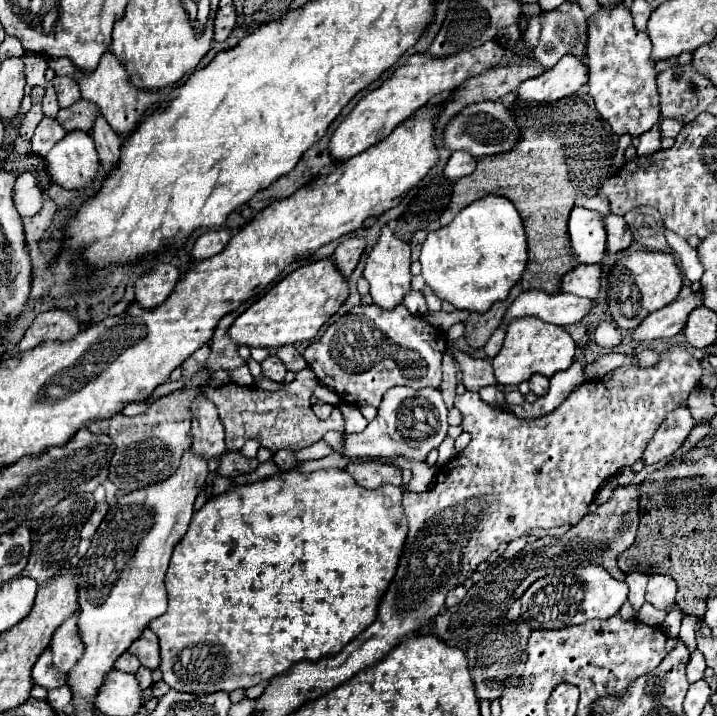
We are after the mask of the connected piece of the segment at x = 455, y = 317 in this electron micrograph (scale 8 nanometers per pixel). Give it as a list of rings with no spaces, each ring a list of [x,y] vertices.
[[[456,310],[456,312],[452,312],[452,314],[448,314],[448,312],[426,312],[422,318],[426,318],[428,324],[438,326],[438,330],[446,332],[446,330],[448,330],[452,324],[456,324],[458,320],[460,320],[460,322],[466,320],[468,314],[470,314],[470,312],[466,312],[466,310]]]

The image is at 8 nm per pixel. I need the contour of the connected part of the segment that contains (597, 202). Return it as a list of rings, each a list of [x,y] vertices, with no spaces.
[[[594,196],[594,198],[578,198],[576,200],[578,206],[584,206],[584,208],[590,208],[590,210],[598,210],[600,214],[608,214],[610,212],[610,206],[608,206],[608,200],[606,198],[600,198],[600,196]]]

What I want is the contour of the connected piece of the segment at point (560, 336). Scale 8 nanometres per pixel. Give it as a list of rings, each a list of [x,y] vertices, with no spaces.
[[[518,318],[506,328],[506,338],[504,346],[498,352],[498,356],[492,360],[494,364],[494,374],[496,382],[504,386],[518,386],[526,382],[532,374],[544,374],[546,378],[552,378],[560,370],[568,370],[572,360],[574,360],[574,340],[572,336],[556,326],[556,324],[546,324],[540,318]]]

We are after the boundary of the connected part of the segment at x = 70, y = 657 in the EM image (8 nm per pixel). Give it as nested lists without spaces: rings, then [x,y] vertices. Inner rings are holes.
[[[78,614],[68,618],[54,634],[50,642],[50,650],[54,656],[54,666],[62,672],[70,672],[70,668],[78,662],[78,658],[84,652],[84,644],[78,636],[78,626],[76,626]]]

